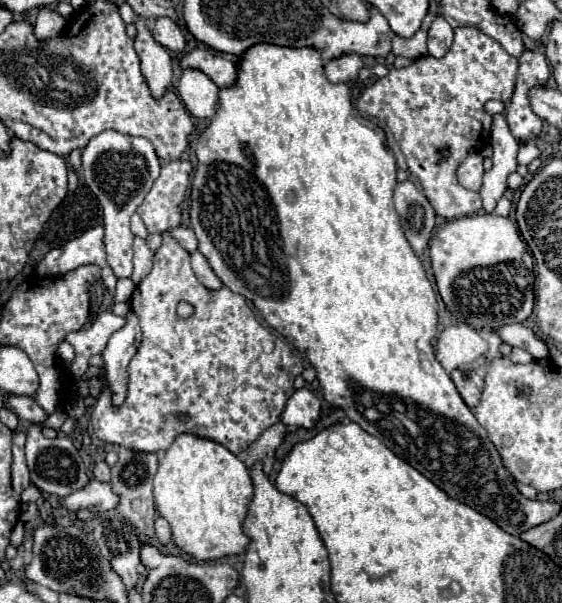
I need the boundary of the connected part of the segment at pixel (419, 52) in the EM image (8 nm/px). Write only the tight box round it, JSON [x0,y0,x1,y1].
[393,31,427,59]

